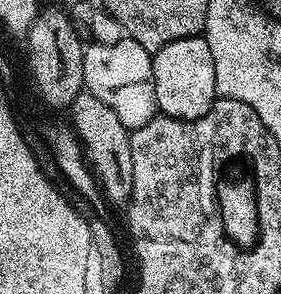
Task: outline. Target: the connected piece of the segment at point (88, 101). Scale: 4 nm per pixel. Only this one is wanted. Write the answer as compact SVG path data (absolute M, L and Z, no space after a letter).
M84 90L69 105L67 115L73 119L69 119L71 127L80 140L84 149L84 157L96 177L104 199L110 205L111 203L124 205L131 194L131 174L133 174L130 129L125 128L123 122L119 122L119 117L115 115L115 110L111 110L111 106L99 102L95 94Z

